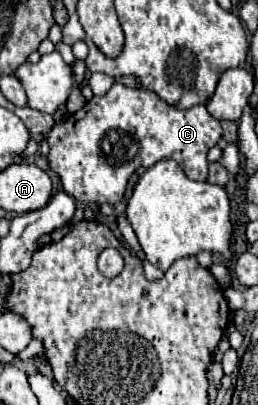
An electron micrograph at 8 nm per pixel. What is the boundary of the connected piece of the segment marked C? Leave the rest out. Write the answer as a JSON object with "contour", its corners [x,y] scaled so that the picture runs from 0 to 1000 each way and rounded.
{"contour":[[[438,207],[407,237],[360,237],[306,277],[213,306],[190,326],[190,410],[236,440],[260,479],[314,499],[461,504],[508,430],[624,390],[671,390],[740,444],[802,444],[802,375],[857,341],[857,301],[795,262],[702,272],[632,252],[585,222],[508,222]]]}

